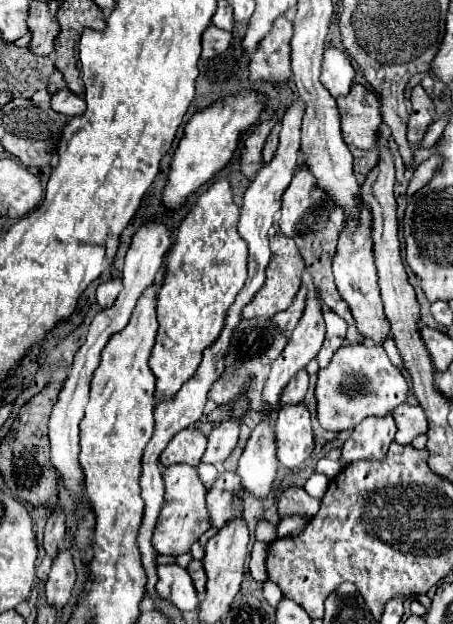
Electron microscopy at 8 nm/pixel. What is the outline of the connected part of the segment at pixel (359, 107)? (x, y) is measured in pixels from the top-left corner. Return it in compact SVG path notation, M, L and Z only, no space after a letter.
M352 83L350 93L336 101L340 111L344 143L364 151L372 149L376 145L376 133L382 123L376 93L360 83Z

